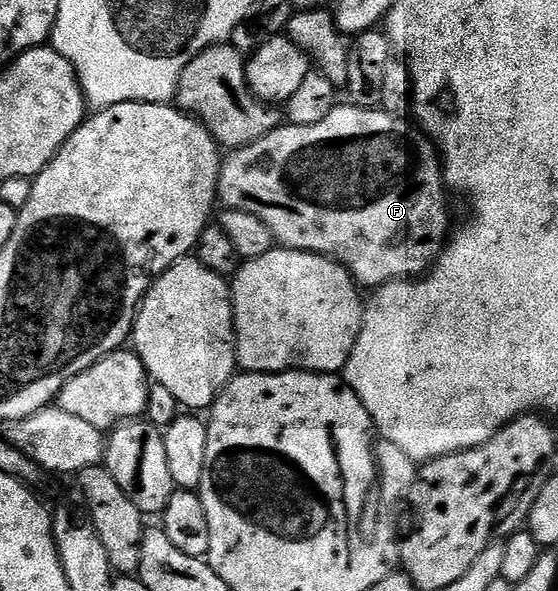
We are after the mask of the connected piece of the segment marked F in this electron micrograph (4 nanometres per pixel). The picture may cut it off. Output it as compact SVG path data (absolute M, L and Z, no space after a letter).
M351 104L337 105L336 109L330 112L330 116L326 116L326 120L322 120L319 124L309 126L284 124L279 130L270 132L262 140L231 151L223 159L220 167L218 187L219 201L224 202L223 205L227 209L250 212L250 216L258 216L258 220L262 220L262 224L270 228L270 232L281 247L289 250L305 250L307 254L322 254L325 258L345 266L361 287L372 286L371 288L379 288L387 282L397 280L412 280L431 270L453 229L452 214L448 211L448 197L450 194L444 185L442 159L436 153L436 147L411 121L390 116L379 108L361 108Z

